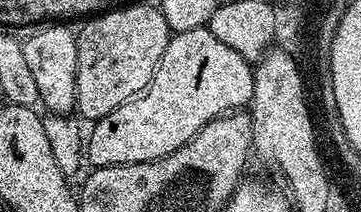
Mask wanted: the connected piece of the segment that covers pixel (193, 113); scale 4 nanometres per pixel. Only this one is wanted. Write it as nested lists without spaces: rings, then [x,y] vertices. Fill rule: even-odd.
[[[200,26],[191,32],[179,32],[170,37],[167,48],[163,52],[163,56],[159,60],[159,64],[155,68],[155,72],[151,76],[149,85],[130,102],[124,102],[119,108],[115,108],[115,112],[111,112],[107,116],[96,119],[92,123],[93,131],[87,134],[87,158],[93,161],[94,167],[99,166],[118,166],[119,164],[135,164],[136,162],[150,162],[156,158],[167,156],[171,152],[175,152],[183,144],[187,144],[195,135],[204,128],[211,120],[220,118],[222,114],[240,111],[242,108],[248,107],[249,101],[253,99],[253,66],[243,56],[239,56],[239,52],[235,52],[235,48],[227,48],[227,44],[223,44],[214,36],[206,27]]]

